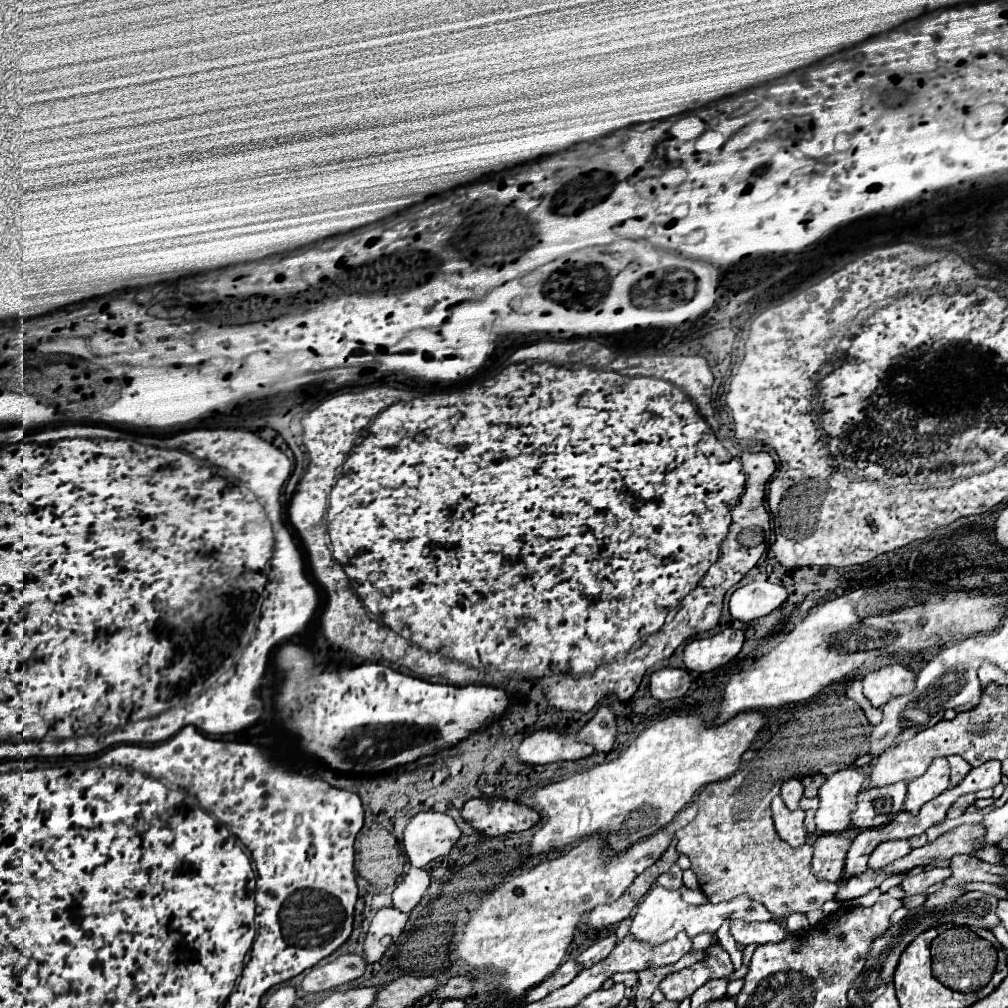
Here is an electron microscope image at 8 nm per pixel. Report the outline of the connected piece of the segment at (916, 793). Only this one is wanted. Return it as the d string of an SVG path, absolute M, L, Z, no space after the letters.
M937 758L931 762L931 766L923 776L909 782L905 810L911 814L917 814L925 802L937 798L943 790L949 790L949 788L951 788L949 762L947 758Z

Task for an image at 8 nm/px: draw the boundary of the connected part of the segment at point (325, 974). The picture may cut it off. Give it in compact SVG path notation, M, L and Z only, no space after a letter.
M345 954L329 964L317 964L305 972L303 990L305 992L323 992L341 984L349 984L365 974L365 960L357 954Z

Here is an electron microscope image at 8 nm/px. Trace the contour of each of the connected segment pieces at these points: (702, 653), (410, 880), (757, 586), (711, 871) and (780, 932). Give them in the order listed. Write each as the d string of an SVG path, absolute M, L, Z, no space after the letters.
M725 628L715 636L697 638L683 650L683 662L689 672L711 672L731 662L743 646L743 630Z
M411 866L411 870L405 876L401 876L401 880L397 882L397 888L393 892L395 908L399 908L403 912L411 912L425 896L429 884L431 884L431 876L423 868Z
M749 582L733 592L729 600L731 616L739 622L751 622L777 610L787 600L787 590L771 582Z
M861 730L861 742L849 742L849 738L841 738L841 742L825 742L825 746L797 746L793 754L777 754L777 750L769 750L769 754L759 754L761 762L751 760L745 764L745 770L735 772L731 778L717 780L699 792L697 818L685 828L677 830L677 852L691 860L691 870L697 874L699 888L711 904L731 900L737 894L749 894L753 900L763 902L769 912L777 916L789 916L793 912L805 914L809 910L821 910L827 900L835 900L837 884L819 882L811 874L813 846L805 844L801 848L791 848L777 836L771 820L771 800L779 794L781 784L791 778L803 778L803 774L809 776L817 772L829 776L851 766L859 756L867 754L869 742L865 742L865 738L869 738L869 734L871 730Z
M731 920L731 934L739 944L767 944L767 942L783 942L785 926L777 920L769 922L747 922L747 920Z

